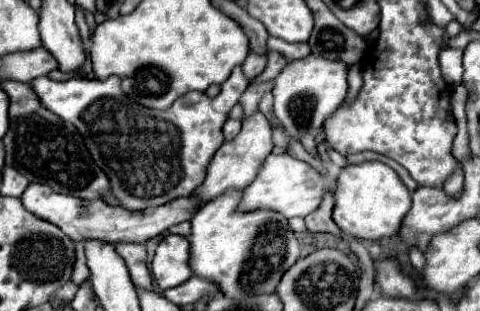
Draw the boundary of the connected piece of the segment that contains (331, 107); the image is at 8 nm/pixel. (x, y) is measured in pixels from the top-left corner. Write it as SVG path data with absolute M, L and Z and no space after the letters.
M306 56L300 60L292 60L284 66L284 70L274 80L274 116L284 128L284 132L300 140L300 134L314 132L322 128L324 120L330 118L344 102L348 92L348 66L340 60L326 60L324 56Z

